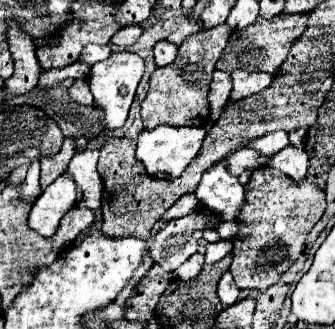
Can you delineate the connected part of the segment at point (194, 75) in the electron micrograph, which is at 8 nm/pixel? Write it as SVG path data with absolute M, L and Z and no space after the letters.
M220 24L210 30L200 30L186 38L178 48L178 56L172 66L156 68L150 76L150 90L142 102L142 120L144 128L152 130L160 124L170 126L204 126L208 124L208 86L212 82L212 72L222 50L228 44L232 28L228 24Z

